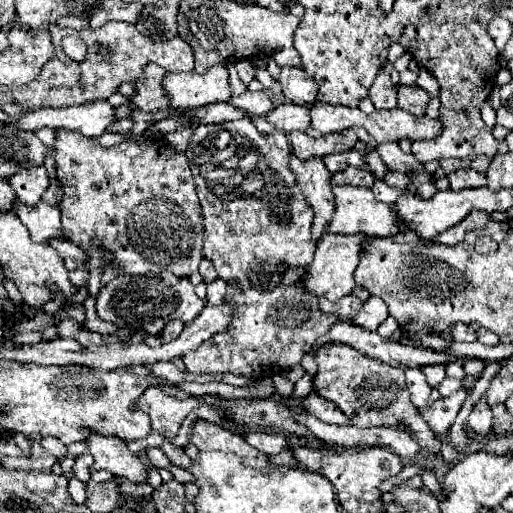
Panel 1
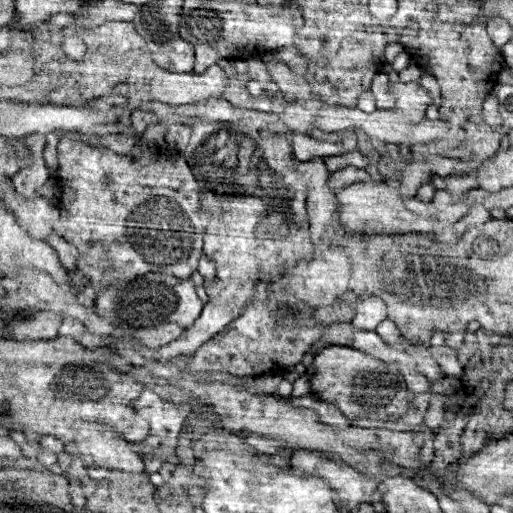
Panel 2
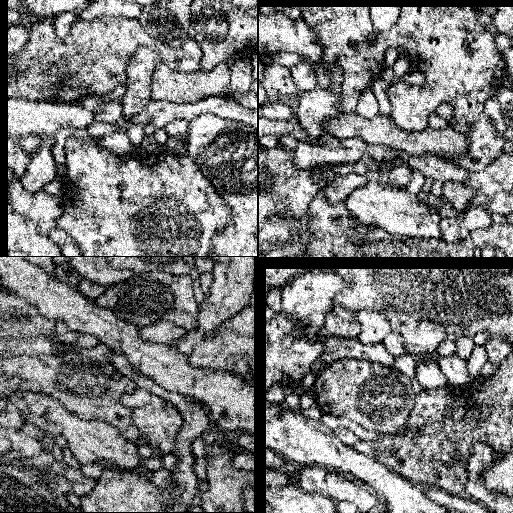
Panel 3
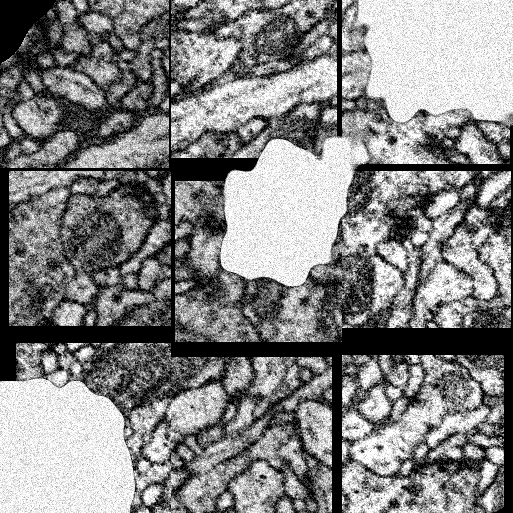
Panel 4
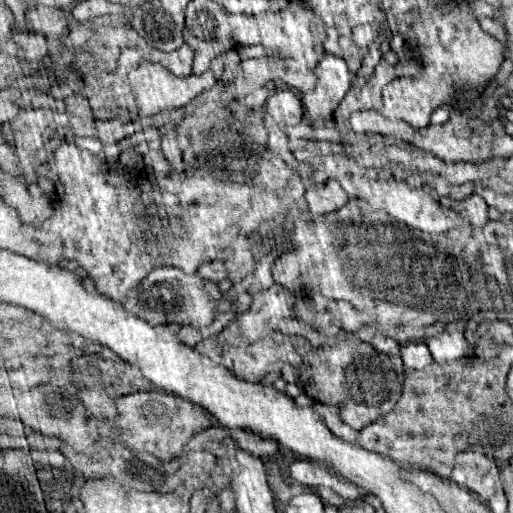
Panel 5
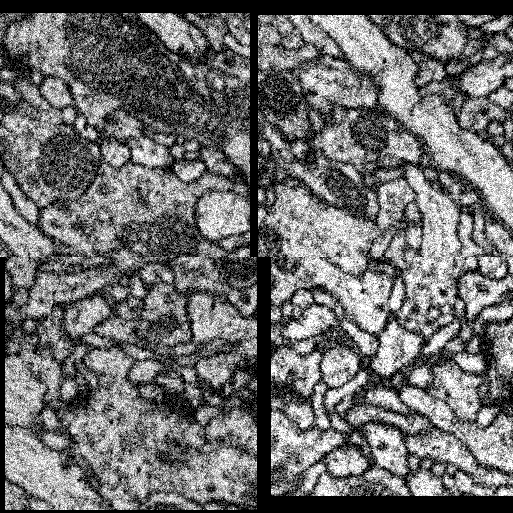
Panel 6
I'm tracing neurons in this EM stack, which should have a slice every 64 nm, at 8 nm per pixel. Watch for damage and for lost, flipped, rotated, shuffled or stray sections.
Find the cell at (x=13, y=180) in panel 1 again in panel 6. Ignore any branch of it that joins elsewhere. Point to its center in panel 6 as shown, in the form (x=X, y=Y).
(x=81, y=316)

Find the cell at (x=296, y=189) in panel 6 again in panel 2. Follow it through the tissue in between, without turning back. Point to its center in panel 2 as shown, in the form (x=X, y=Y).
(x=133, y=505)

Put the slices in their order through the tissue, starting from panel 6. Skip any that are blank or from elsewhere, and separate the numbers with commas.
6, 5, 4, 3, 2, 1

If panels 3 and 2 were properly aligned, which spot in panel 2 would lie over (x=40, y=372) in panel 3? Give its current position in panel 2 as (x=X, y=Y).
(x=43, y=374)

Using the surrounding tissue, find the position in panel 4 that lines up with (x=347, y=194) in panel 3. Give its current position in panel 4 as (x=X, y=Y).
(x=236, y=382)

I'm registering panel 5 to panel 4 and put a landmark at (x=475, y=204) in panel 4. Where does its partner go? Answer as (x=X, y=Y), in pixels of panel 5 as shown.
(x=78, y=120)

